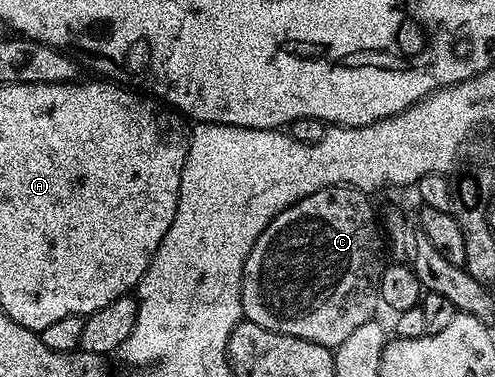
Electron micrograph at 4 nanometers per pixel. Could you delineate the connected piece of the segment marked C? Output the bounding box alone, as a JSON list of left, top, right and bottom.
[243,185,385,350]

